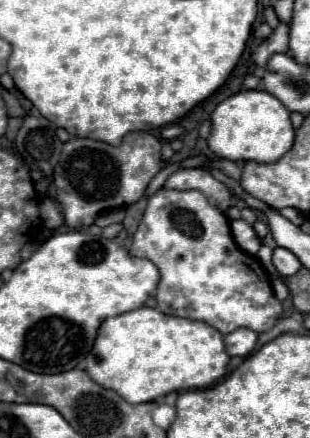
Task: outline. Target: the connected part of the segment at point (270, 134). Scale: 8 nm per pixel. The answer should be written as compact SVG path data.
M245 90L223 100L211 114L213 130L209 136L209 148L219 158L231 162L259 162L271 164L281 160L293 146L293 126L289 110L269 92Z

